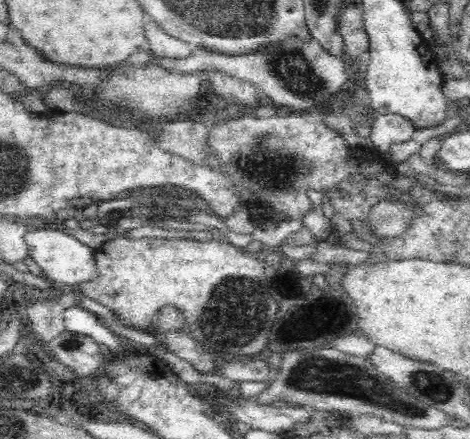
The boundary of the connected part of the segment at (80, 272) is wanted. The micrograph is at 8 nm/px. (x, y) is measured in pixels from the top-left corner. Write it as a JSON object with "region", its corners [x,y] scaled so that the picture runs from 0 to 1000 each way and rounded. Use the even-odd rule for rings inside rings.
{"region":[[[126,513],[106,522],[64,522],[51,535],[53,556],[66,583],[91,615],[94,631],[109,645],[132,642],[132,647],[170,647],[191,642],[209,629],[209,613],[202,590],[202,567],[166,549],[145,528],[134,528]]]}

